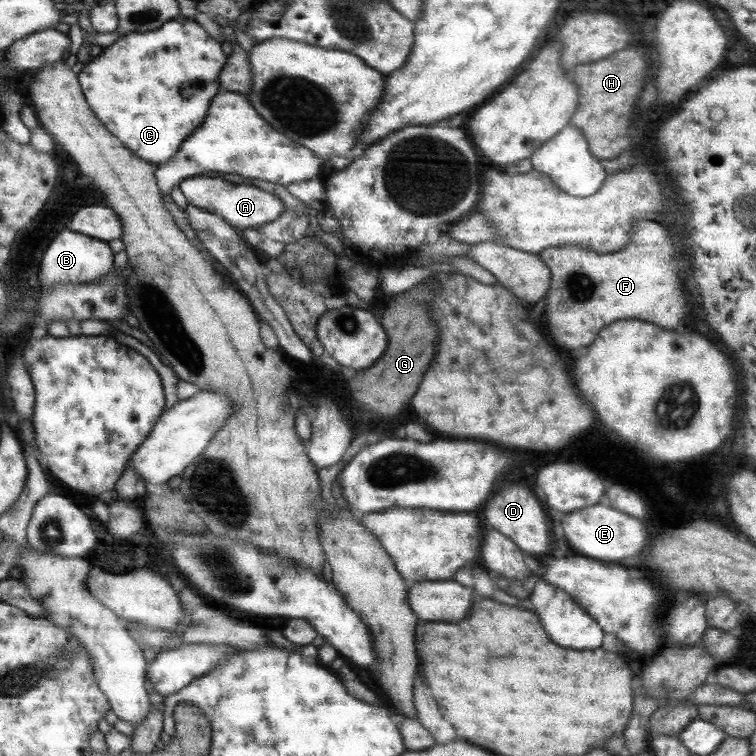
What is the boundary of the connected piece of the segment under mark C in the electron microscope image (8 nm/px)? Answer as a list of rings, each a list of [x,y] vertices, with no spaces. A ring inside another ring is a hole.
[[[178,15],[152,32],[134,32],[118,37],[97,57],[84,64],[77,75],[85,100],[101,119],[101,123],[142,160],[158,165],[176,155],[180,144],[205,122],[218,92],[223,92],[221,84],[218,84],[218,74],[221,74],[230,56],[222,51],[222,43],[223,40],[210,36],[210,28],[202,28],[196,21]],[[188,86],[192,90],[189,96],[182,95],[182,88]]]

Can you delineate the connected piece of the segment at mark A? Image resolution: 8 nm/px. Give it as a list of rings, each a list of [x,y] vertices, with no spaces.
[[[198,176],[198,178],[184,180],[179,187],[189,204],[194,204],[202,210],[208,210],[210,214],[222,216],[226,222],[230,223],[230,226],[237,230],[254,229],[261,227],[264,223],[272,223],[287,210],[284,203],[275,194],[268,193],[254,185],[232,184],[232,182],[226,182],[220,178]]]

